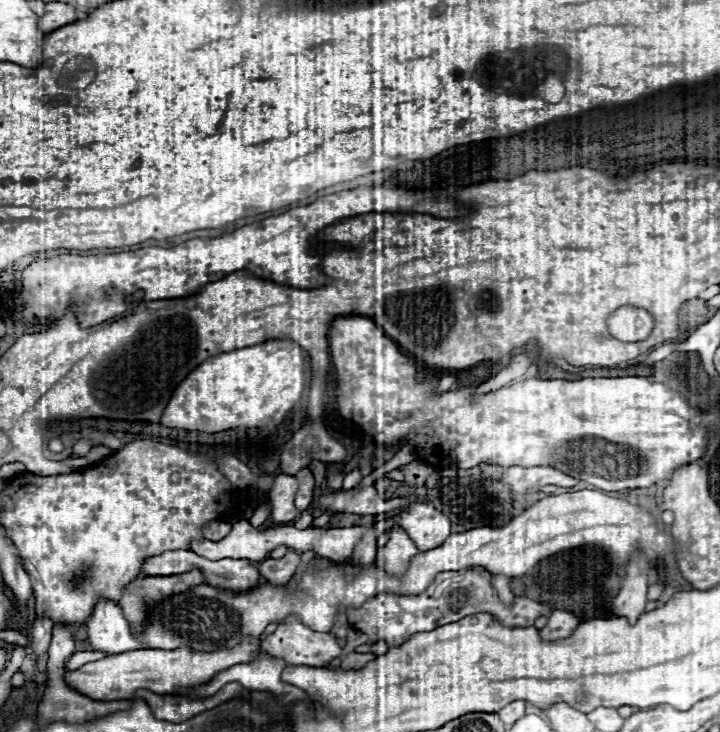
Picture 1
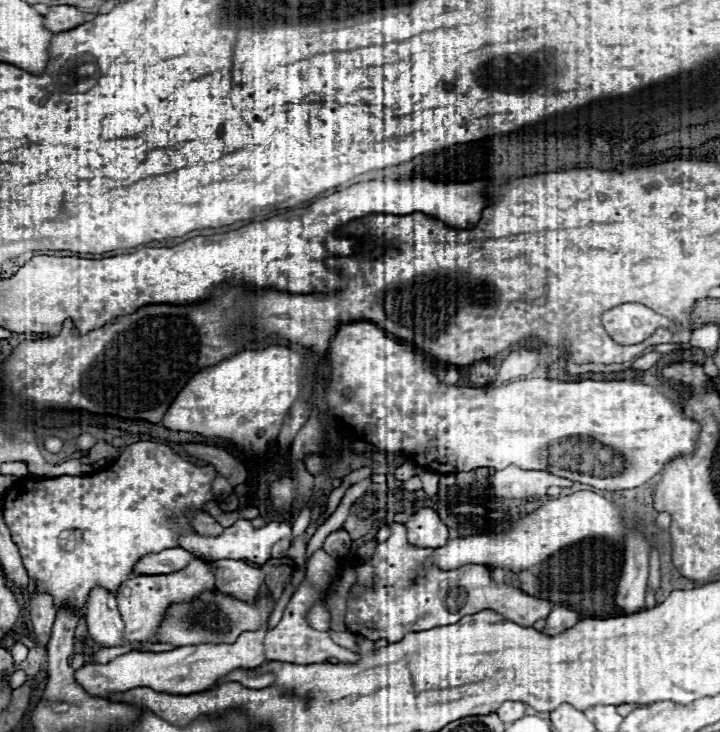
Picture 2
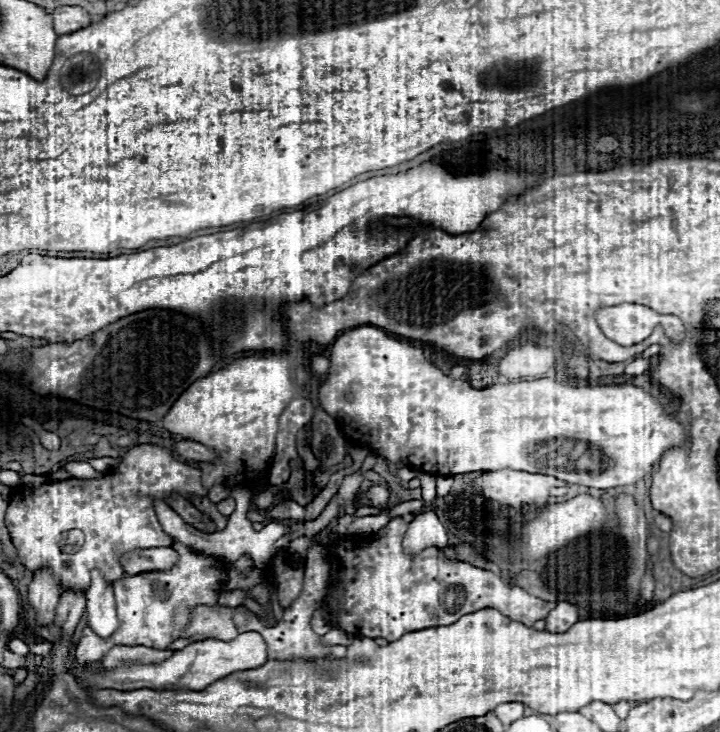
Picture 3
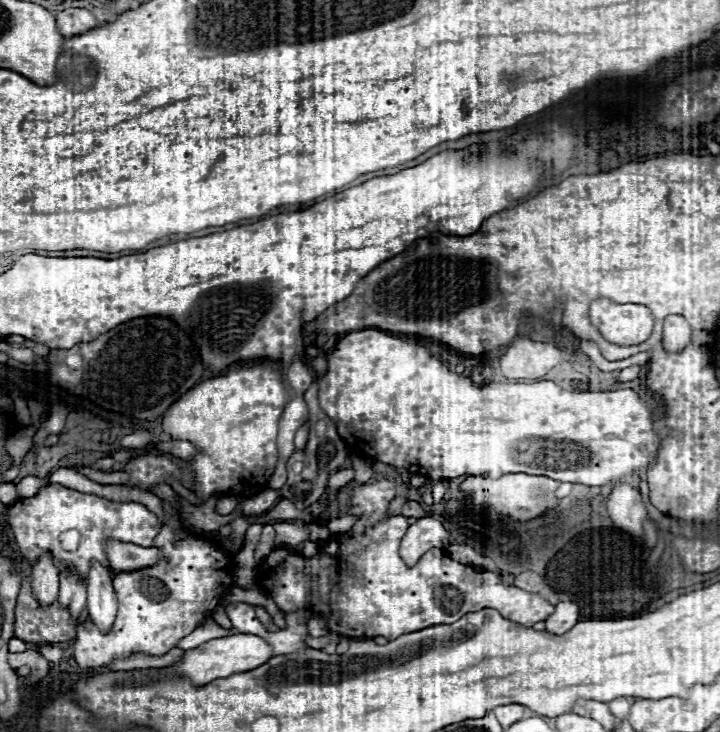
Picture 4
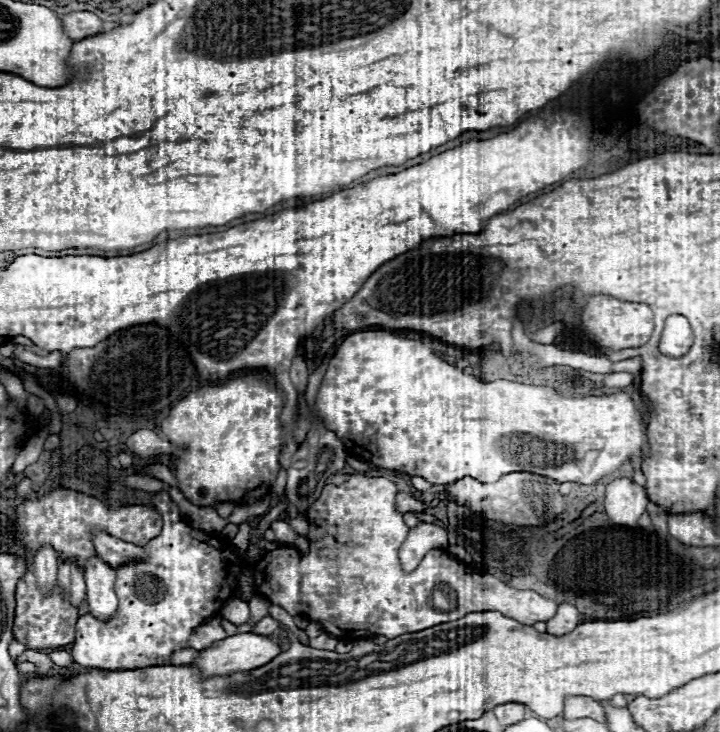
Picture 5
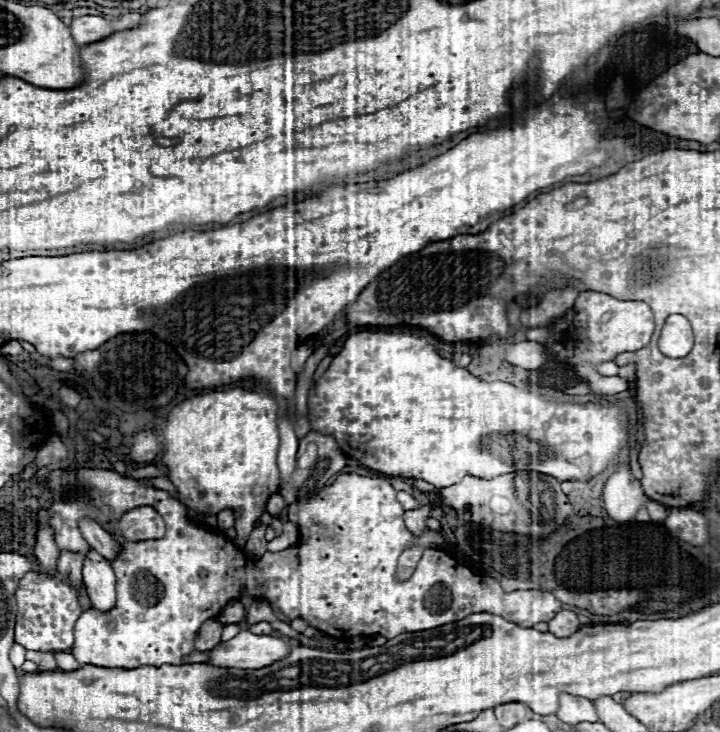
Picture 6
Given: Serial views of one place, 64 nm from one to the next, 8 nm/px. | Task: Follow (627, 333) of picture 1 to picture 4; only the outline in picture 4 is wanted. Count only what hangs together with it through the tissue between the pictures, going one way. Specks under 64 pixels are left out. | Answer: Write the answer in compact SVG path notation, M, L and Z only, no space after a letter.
M598 298L590 304L590 322L608 342L618 346L636 346L648 340L654 316L650 308L642 304L616 304Z

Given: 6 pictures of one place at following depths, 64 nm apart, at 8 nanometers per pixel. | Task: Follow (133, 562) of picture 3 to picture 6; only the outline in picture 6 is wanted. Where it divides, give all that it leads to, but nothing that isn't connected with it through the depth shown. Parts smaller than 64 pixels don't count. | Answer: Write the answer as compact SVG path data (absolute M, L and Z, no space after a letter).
M82 518L80 522L80 532L82 532L82 538L86 538L86 542L96 548L106 560L114 560L116 554L118 554L118 544L114 542L114 538L100 526L96 524L94 520L88 520L88 518Z

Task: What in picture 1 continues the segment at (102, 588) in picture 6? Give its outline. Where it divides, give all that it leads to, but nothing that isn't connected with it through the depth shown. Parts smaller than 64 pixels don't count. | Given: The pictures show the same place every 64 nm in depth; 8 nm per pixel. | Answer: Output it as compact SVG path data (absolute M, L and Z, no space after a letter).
M100 598L86 622L88 640L94 650L120 654L126 650L138 650L142 644L132 638L128 622L122 616L122 610L116 602Z

